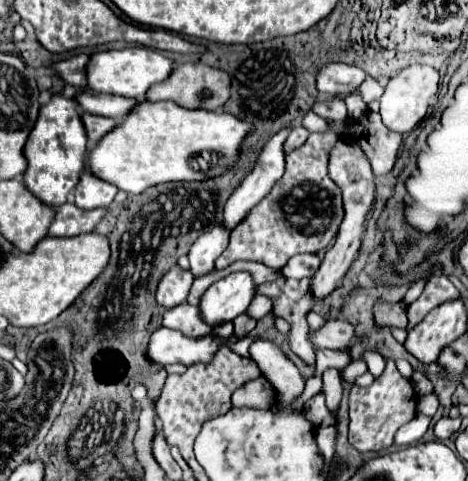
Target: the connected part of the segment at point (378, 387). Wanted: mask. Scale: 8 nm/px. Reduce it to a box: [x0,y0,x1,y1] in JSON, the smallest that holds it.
[349,360,417,451]

